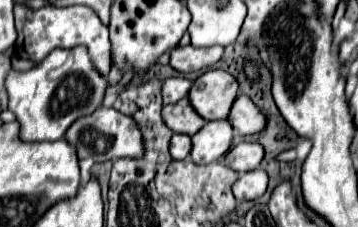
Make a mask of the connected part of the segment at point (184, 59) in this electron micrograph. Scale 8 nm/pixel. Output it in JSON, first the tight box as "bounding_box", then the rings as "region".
{"bounding_box":[171,45,223,73],"region":[[[193,45],[187,47],[175,47],[171,51],[171,67],[181,71],[181,73],[189,73],[189,71],[203,71],[213,67],[223,55],[223,47],[215,45],[215,47],[205,47],[205,49],[197,49]]]}

